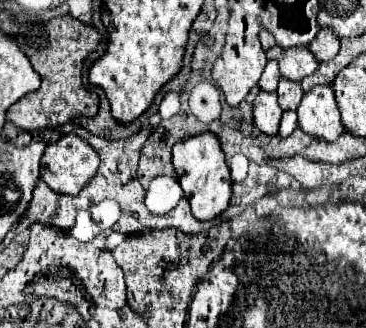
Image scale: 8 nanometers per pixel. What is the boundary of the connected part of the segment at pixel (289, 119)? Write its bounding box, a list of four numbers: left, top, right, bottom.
[278,111,298,135]

